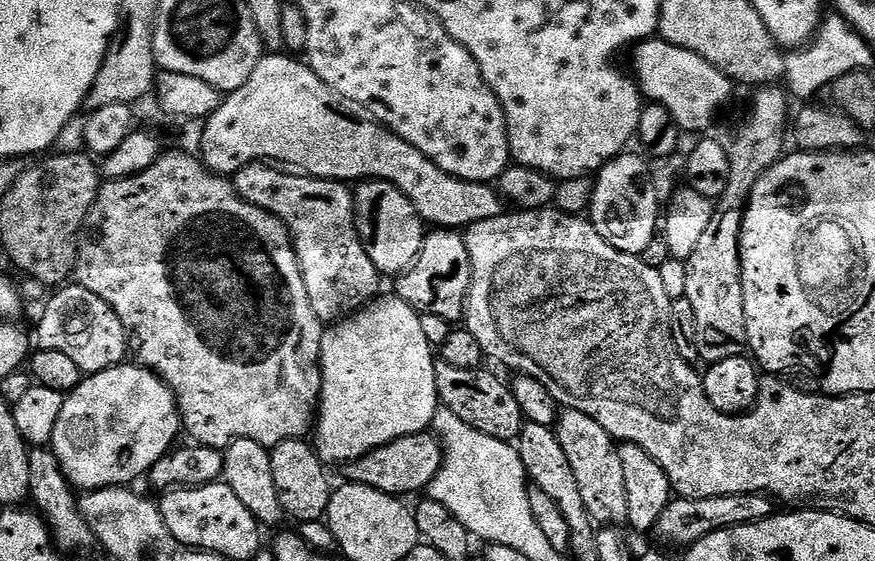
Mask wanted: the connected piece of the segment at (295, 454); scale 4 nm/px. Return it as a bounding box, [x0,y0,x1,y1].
[270,438,334,524]

